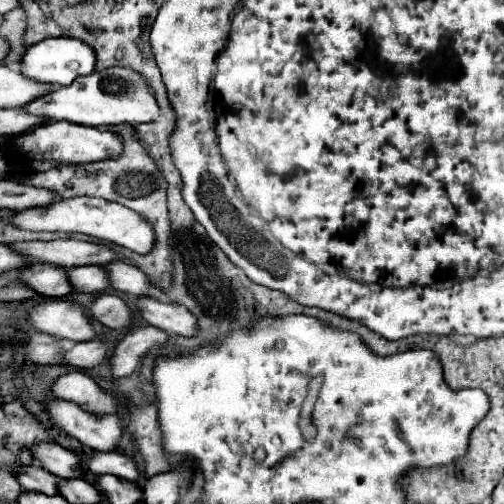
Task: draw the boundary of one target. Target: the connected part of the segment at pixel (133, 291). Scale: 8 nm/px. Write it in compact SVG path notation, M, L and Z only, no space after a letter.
M120 259L110 261L104 269L108 273L112 289L116 289L116 291L124 291L134 297L142 297L142 295L148 295L148 291L152 287L150 279L142 271L138 271L138 267L128 265Z

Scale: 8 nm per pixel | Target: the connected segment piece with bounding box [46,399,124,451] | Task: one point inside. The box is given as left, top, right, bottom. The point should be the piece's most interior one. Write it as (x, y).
(99, 432)

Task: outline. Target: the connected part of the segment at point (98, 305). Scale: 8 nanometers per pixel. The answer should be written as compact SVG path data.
M102 293L98 297L94 297L90 301L90 315L100 321L102 325L110 327L110 329L122 329L130 325L130 309L126 307L126 303L112 295L112 293Z

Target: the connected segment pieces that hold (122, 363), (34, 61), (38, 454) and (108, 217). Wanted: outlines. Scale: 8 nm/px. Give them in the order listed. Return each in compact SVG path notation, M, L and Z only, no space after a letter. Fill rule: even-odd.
M134 325L128 329L124 339L116 345L114 353L110 355L110 371L112 377L126 377L134 373L140 365L142 355L154 347L164 345L168 341L168 335L162 329L156 329L152 325Z
M54 37L54 39L46 39L40 41L36 45L30 45L20 61L22 69L20 73L32 81L38 83L52 83L52 85L70 85L76 77L80 75L90 75L94 71L94 63L96 63L96 55L94 51L82 43L80 39L72 39L72 37Z
M36 443L30 447L32 457L38 461L40 467L50 471L52 475L60 479L72 479L72 477L82 477L82 467L80 467L80 457L58 443Z
M74 197L74 199L60 199L54 201L48 207L34 207L26 211L14 213L10 217L10 223L18 229L28 231L62 231L62 233L82 233L96 237L100 241L108 241L120 247L126 247L134 253L150 253L154 247L154 231L146 219L140 215L134 215L128 207L122 207L120 203L112 203L98 197Z

